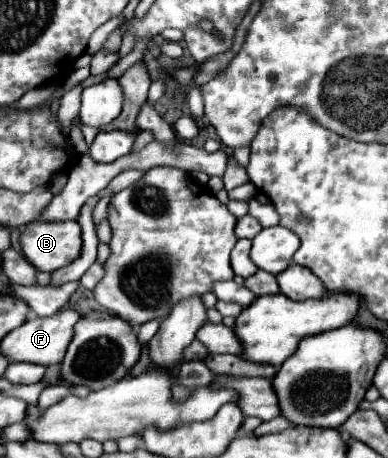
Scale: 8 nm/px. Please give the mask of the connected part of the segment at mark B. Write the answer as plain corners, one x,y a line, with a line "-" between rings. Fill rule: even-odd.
77,221
29,223
21,231
21,247
25,259
37,269
53,273
79,257
81,229

